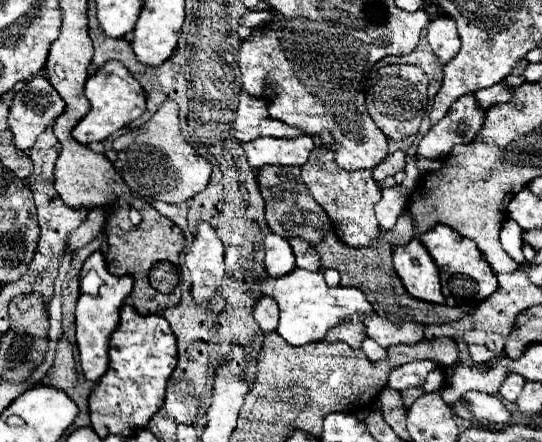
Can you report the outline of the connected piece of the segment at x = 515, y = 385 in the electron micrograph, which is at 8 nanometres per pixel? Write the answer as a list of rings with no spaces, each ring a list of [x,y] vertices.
[[[508,374],[506,380],[504,380],[502,386],[500,386],[500,396],[502,396],[504,400],[508,400],[508,402],[516,402],[516,398],[518,398],[520,392],[522,392],[524,382],[526,382],[526,380],[524,380],[522,376],[518,376],[518,374]]]

